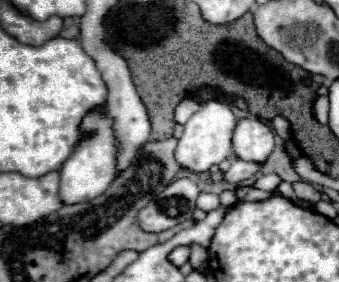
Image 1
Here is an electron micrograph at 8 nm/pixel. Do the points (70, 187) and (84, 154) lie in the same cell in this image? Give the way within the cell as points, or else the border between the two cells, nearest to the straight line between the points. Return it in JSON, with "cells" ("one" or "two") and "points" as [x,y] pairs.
{"cells":"one","points":[[81,174]]}

